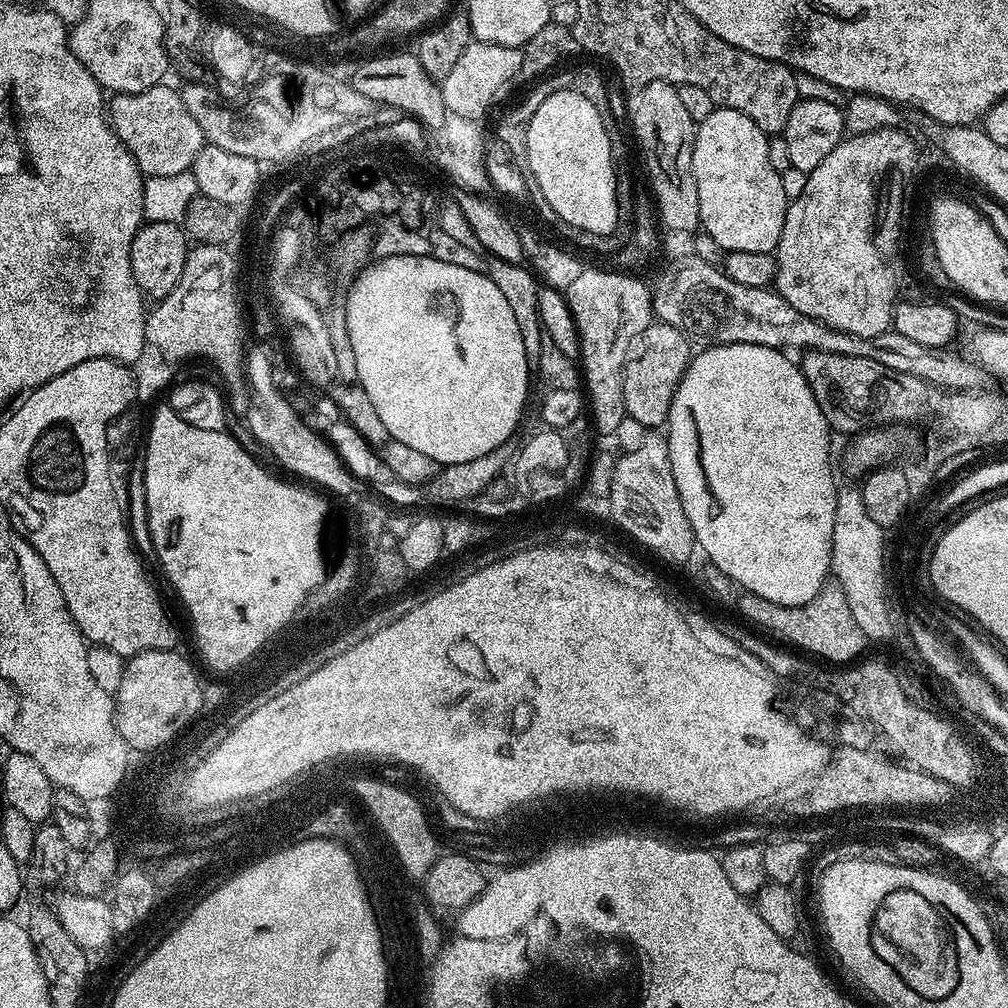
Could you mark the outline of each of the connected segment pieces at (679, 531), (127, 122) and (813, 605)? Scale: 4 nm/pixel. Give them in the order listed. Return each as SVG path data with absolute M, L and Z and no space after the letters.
M660 430L649 431L642 438L642 446L638 446L638 450L630 450L629 452L623 453L619 458L621 460L618 461L616 465L611 465L610 471L612 473L612 478L615 481L614 485L612 485L612 509L615 509L616 520L620 522L620 525L624 524L624 529L622 530L623 535L625 537L633 536L642 547L649 548L656 556L661 556L666 563L684 566L687 560L694 556L694 549L697 547L696 535L692 533L690 518L686 518L686 510L682 510L682 498L678 498L678 486L674 486L674 472L670 470L670 450L668 449L667 435Z
M157 86L138 94L116 94L111 97L106 111L113 132L130 150L136 165L145 177L180 175L193 167L195 159L206 145L198 122L182 102L174 87Z
M836 582L825 583L818 595L810 598L810 602L806 602L802 606L782 606L778 602L758 598L758 594L753 592L744 592L739 597L739 602L741 614L750 623L757 624L761 628L761 630L759 629L761 633L767 634L801 653L811 654L821 661L833 660L834 663L840 664L836 666L844 666L855 661L861 655L859 652L866 646L864 634L858 628L858 624L854 622L854 616L850 612L846 594Z

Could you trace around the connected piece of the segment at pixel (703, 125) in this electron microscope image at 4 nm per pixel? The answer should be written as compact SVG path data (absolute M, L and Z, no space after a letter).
M715 108L710 114L710 118L699 121L696 129L696 141L694 142L694 178L698 186L698 210L700 211L700 222L703 231L708 231L708 236L717 244L718 247L724 248L725 253L734 251L754 250L755 252L771 252L775 253L778 242L782 238L782 226L786 222L786 210L789 201L786 198L786 190L782 190L782 178L778 170L770 166L769 137L754 123L750 118L746 118L746 114L742 114L738 110L730 110L729 108Z

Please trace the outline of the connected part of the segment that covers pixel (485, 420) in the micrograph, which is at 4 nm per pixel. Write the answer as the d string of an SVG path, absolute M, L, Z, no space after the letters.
M432 255L392 256L369 263L351 283L352 289L346 293L345 299L346 327L354 348L357 381L371 402L374 402L374 407L378 410L378 415L382 418L391 439L410 446L410 450L418 450L418 454L426 454L426 458L432 458L443 466L470 462L490 451L493 441L508 436L508 432L515 425L516 412L522 410L523 367L527 362L527 356L517 319L514 318L505 295L498 290L498 286L487 274L475 273L474 270L466 270L466 267L452 265L448 261L438 261Z

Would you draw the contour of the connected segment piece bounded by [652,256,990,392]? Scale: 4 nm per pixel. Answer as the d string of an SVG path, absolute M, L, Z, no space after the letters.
M700 257L698 264L680 272L680 284L670 284L660 294L653 294L653 313L661 323L674 326L691 339L700 339L705 345L753 344L781 350L800 348L850 354L854 358L870 358L882 366L890 366L890 370L898 370L898 374L910 374L922 378L927 384L953 392L975 392L989 387L988 371L971 358L960 357L953 350L927 348L922 342L914 342L914 338L906 338L906 334L894 330L870 338L834 330L802 314L802 310L794 310L794 306L771 287L755 288L734 282L723 269L712 266L707 257Z

